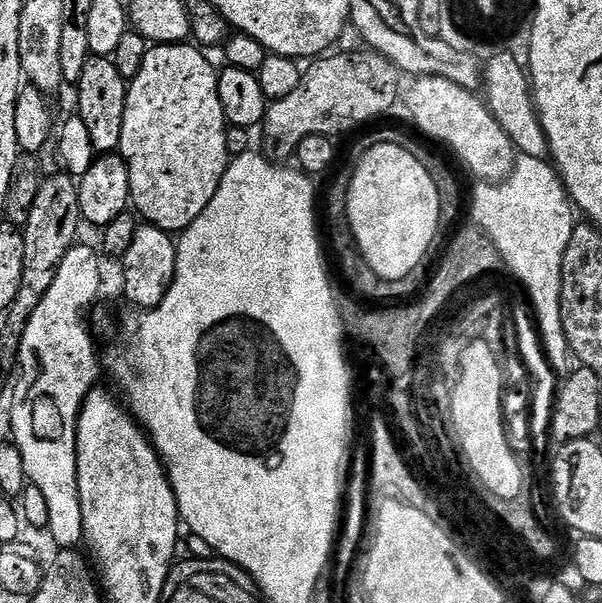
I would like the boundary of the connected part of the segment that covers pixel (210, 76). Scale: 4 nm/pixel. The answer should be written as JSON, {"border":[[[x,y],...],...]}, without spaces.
{"border":[[[177,43],[174,45],[153,44],[147,55],[144,57],[142,67],[138,71],[136,77],[131,78],[128,85],[128,98],[124,104],[124,118],[122,119],[122,135],[120,136],[119,156],[123,157],[128,174],[130,175],[130,198],[131,204],[136,205],[135,212],[149,225],[156,225],[160,229],[173,235],[179,234],[181,231],[190,227],[190,223],[194,223],[194,219],[198,219],[198,215],[202,215],[202,211],[206,211],[206,207],[210,203],[210,199],[214,199],[214,195],[218,191],[218,187],[224,178],[224,172],[228,170],[228,148],[226,147],[226,131],[229,124],[224,119],[222,105],[218,99],[218,69],[212,66],[204,54],[195,44]]]}

